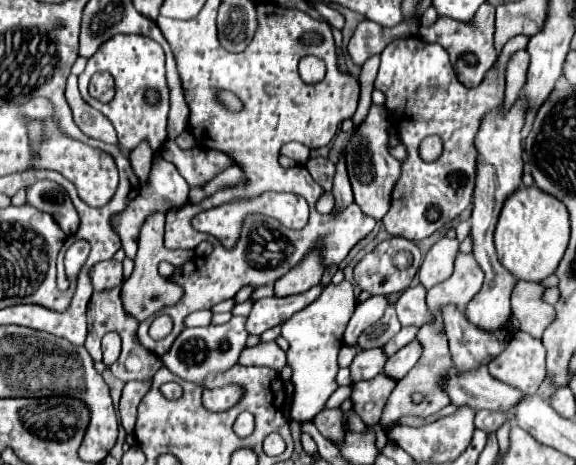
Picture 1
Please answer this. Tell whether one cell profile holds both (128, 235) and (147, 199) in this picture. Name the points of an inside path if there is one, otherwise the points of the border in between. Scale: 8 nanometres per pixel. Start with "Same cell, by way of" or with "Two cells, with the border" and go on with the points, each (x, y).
Same cell, by way of (137, 220)

